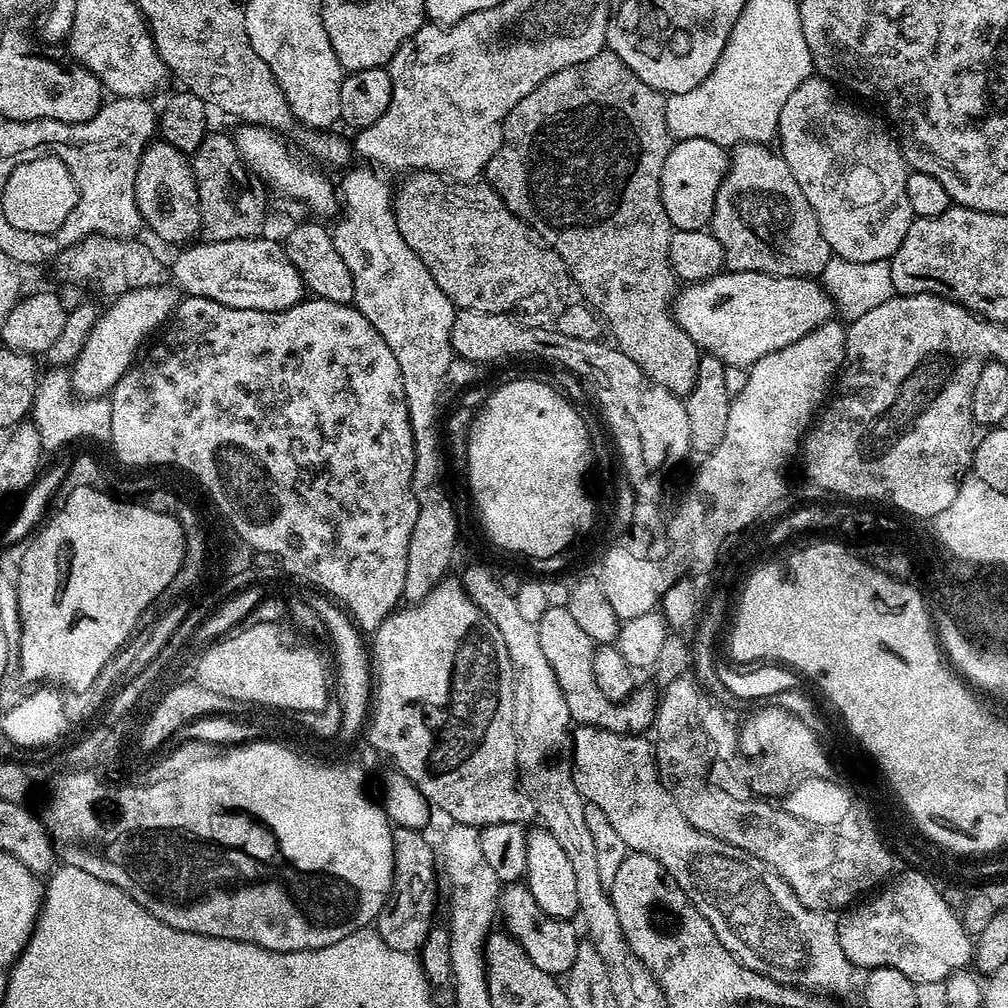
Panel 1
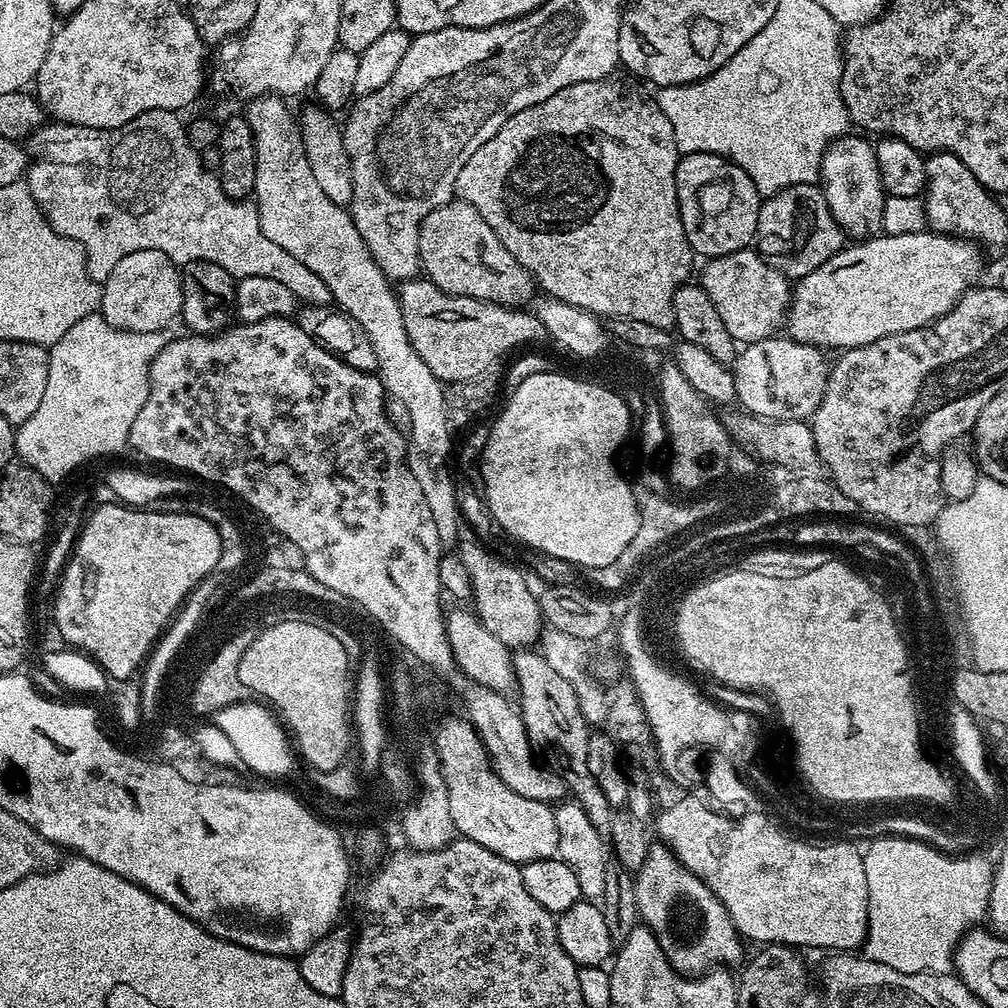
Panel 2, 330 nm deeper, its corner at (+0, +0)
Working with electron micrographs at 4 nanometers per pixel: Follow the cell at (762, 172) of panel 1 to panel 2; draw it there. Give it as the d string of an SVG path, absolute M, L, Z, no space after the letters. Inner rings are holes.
M816 184L784 188L761 203L754 248L782 275L799 278L810 274L845 247L845 234L834 222L824 193Z

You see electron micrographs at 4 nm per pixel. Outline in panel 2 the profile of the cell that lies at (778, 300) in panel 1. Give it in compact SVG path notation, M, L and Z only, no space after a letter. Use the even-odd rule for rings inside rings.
M931 230L897 236L875 236L849 243L838 254L822 262L818 270L795 281L786 313L786 332L791 339L825 350L866 346L890 334L924 328L939 316L945 316L961 296L979 281L976 279L980 276L982 252L975 243Z

